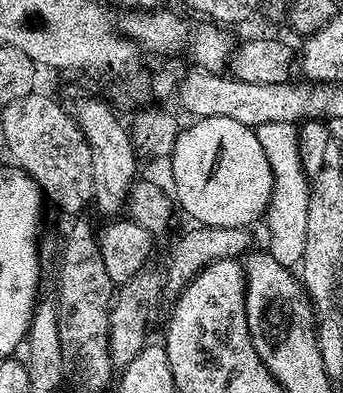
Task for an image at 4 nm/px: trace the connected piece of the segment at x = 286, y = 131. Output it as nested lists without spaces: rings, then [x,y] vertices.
[[[269,122],[254,128],[257,143],[265,151],[265,159],[269,159],[269,167],[275,176],[271,202],[267,204],[265,222],[267,221],[266,252],[277,259],[277,263],[295,267],[303,260],[305,251],[305,227],[308,226],[310,182],[308,174],[303,172],[301,155],[299,154],[299,129],[294,124]]]

